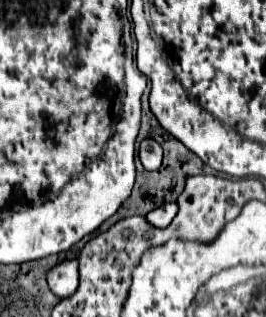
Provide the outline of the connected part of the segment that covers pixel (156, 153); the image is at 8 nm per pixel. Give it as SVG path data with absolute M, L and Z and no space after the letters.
M145 139L139 145L139 159L143 163L143 167L147 171L157 171L161 167L161 159L163 159L163 151L161 145L153 139Z

